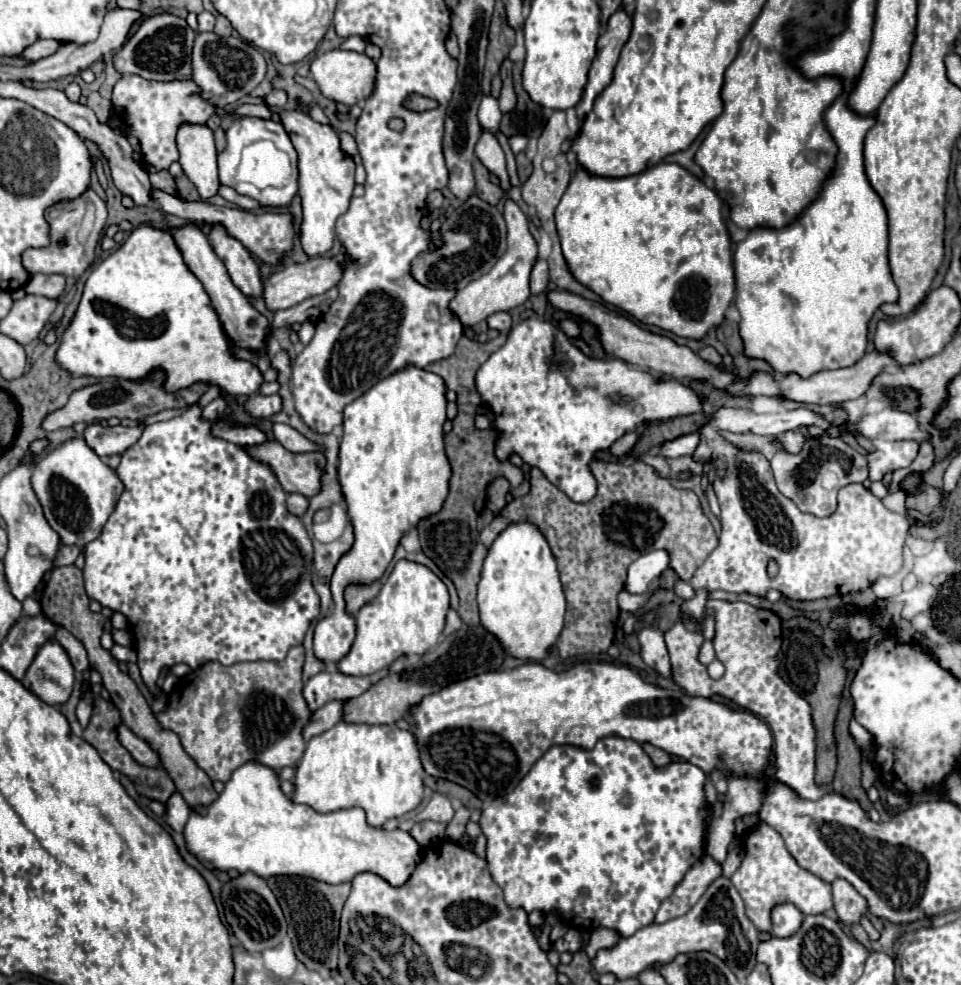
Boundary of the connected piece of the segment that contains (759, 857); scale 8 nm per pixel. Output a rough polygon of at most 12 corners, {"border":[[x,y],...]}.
{"border":[[766,823],[748,831],[730,877],[746,917],[770,931],[770,909],[832,909],[832,887],[798,867]]}

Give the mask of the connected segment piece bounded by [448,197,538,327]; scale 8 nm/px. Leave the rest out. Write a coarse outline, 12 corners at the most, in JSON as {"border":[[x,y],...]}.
{"border":[[510,197],[506,253],[448,305],[462,327],[522,305],[538,255]]}

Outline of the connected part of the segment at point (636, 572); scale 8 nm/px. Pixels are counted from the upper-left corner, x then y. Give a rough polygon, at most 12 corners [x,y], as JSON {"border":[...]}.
{"border":[[650,551],[628,567],[624,589],[642,595],[658,589],[668,569],[666,551]]}

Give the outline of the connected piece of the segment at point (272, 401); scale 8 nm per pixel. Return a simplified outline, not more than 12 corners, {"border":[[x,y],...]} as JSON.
{"border":[[254,395],[246,409],[254,417],[280,411],[280,397]]}

